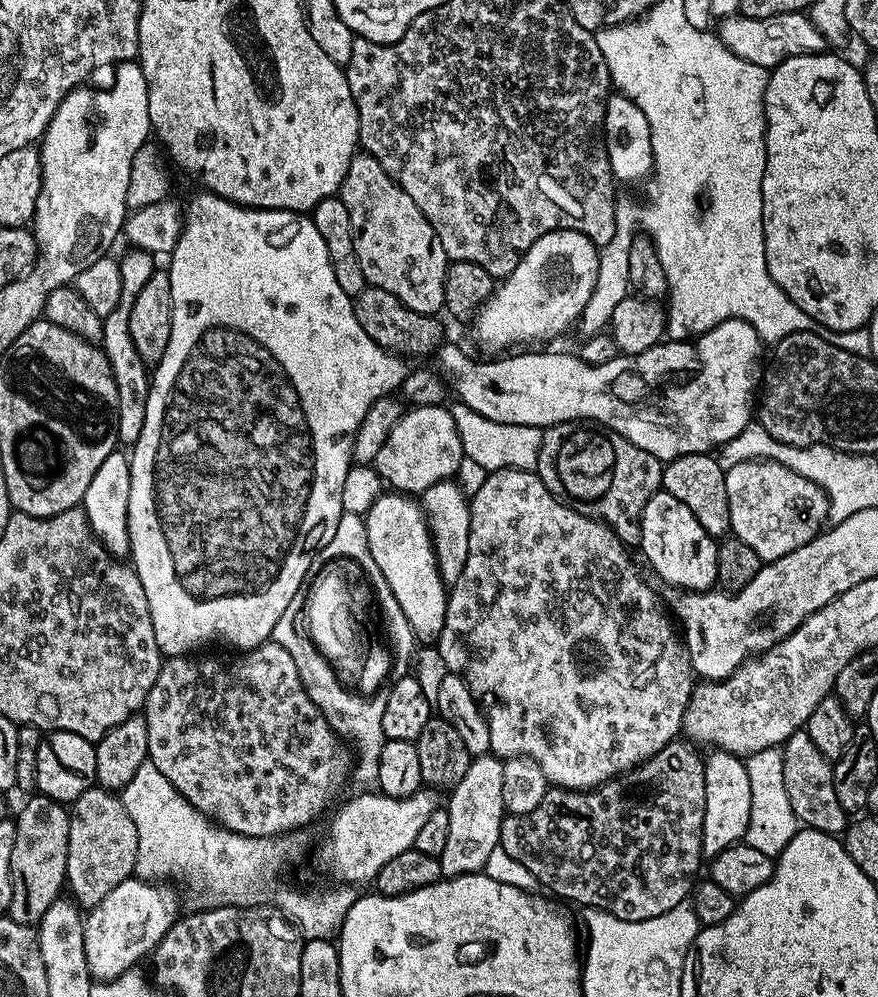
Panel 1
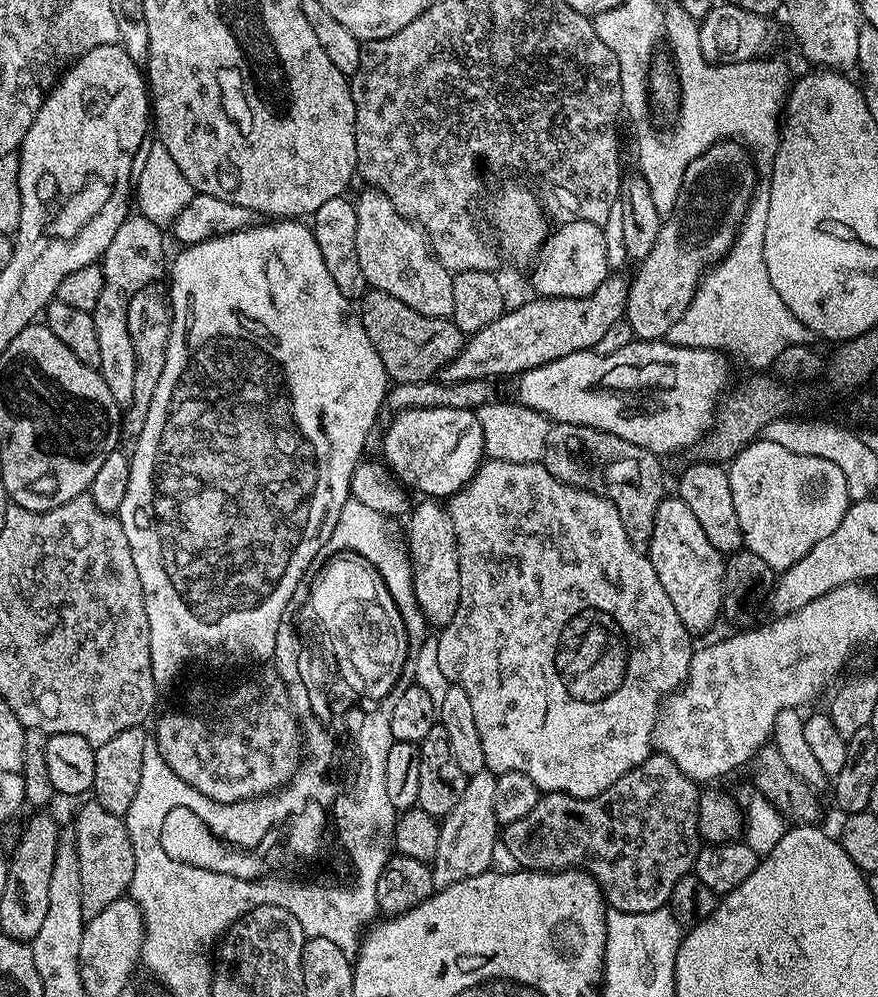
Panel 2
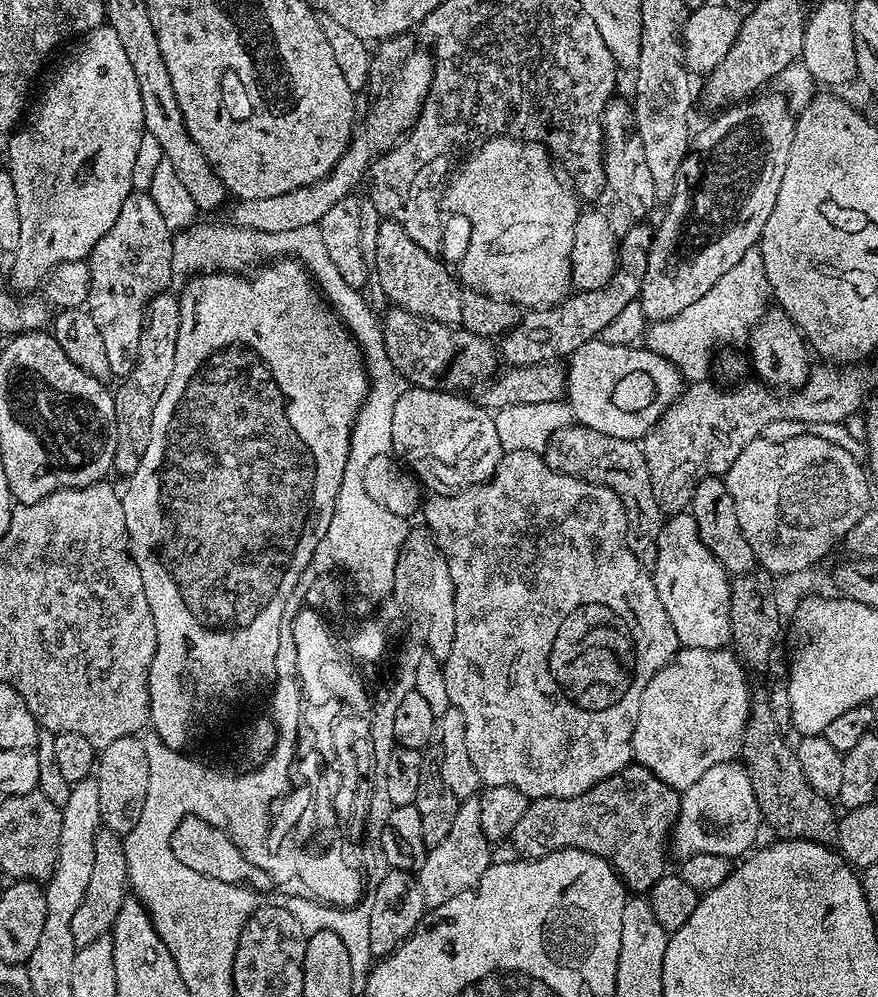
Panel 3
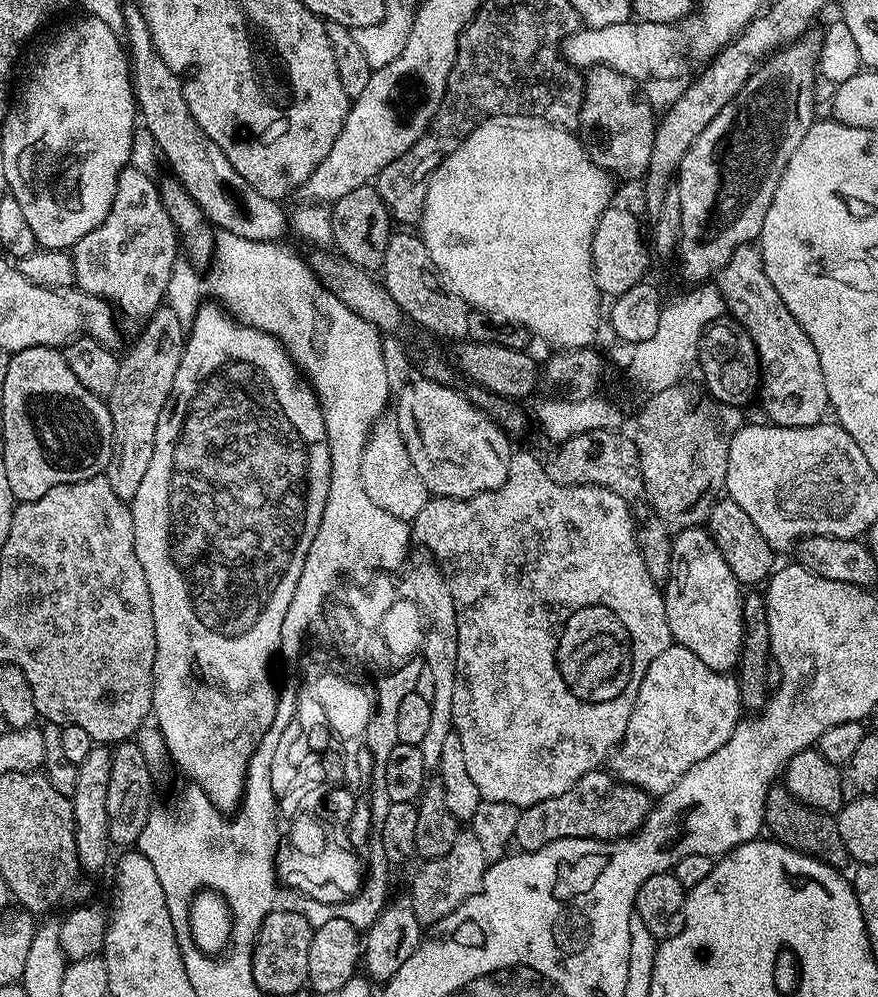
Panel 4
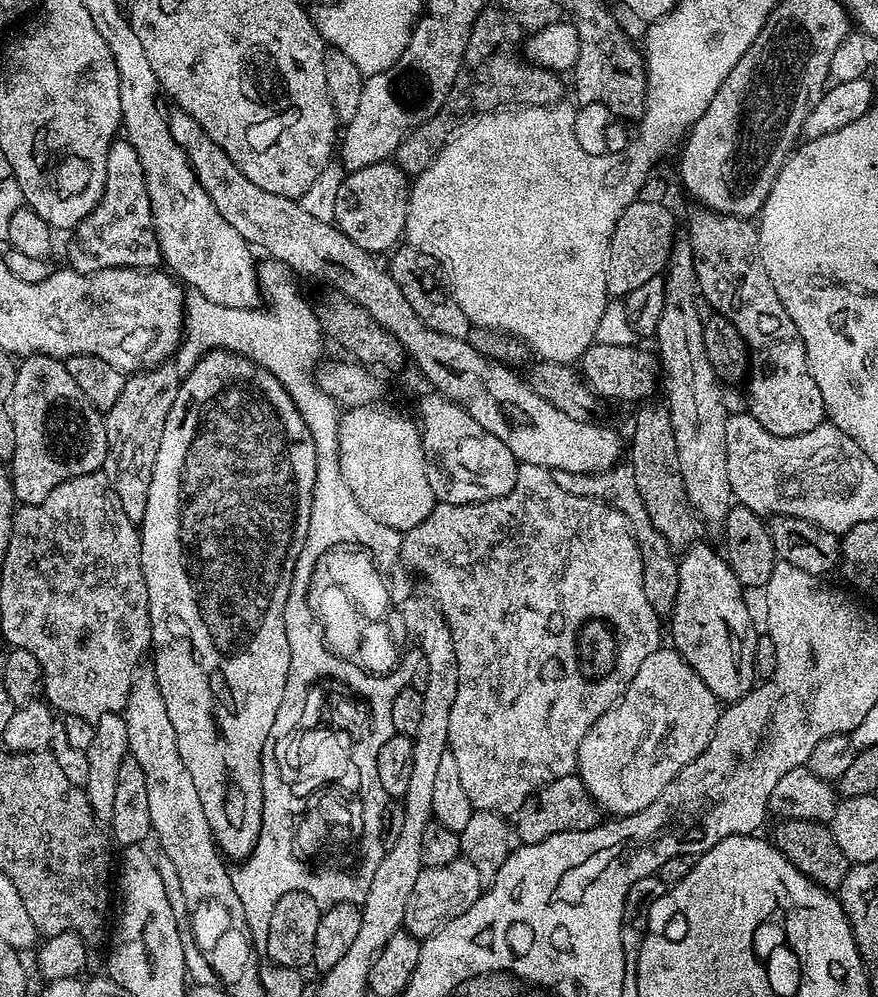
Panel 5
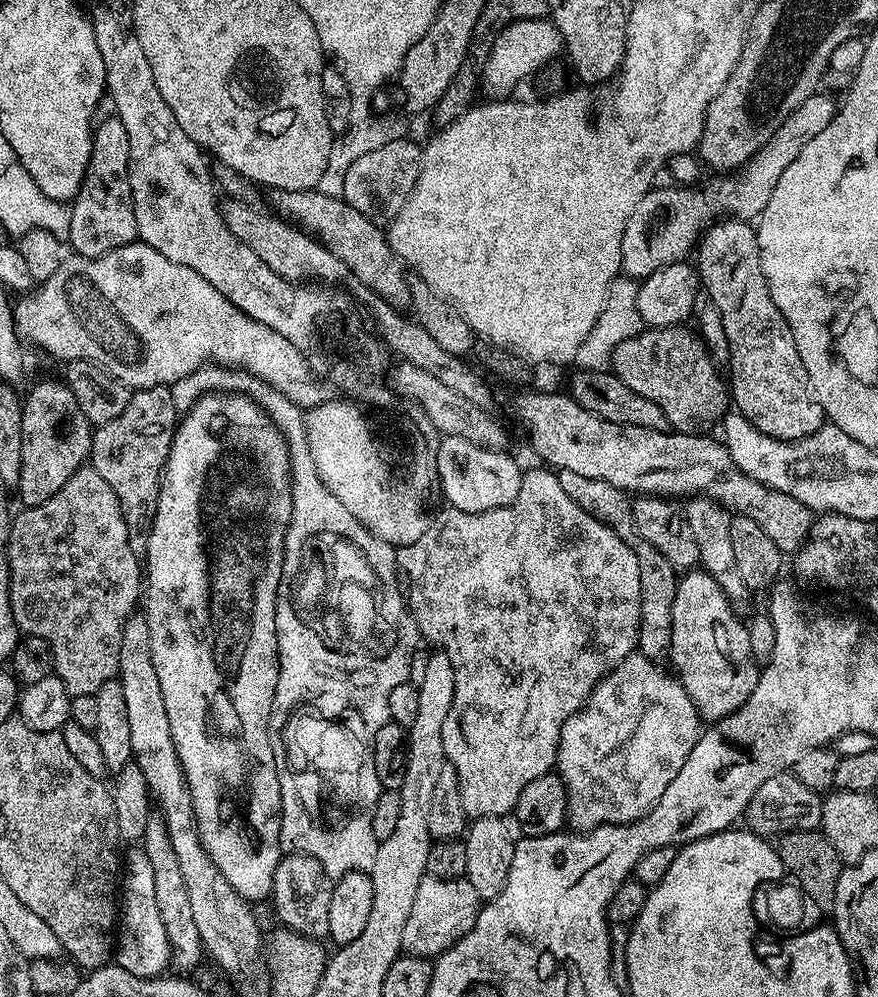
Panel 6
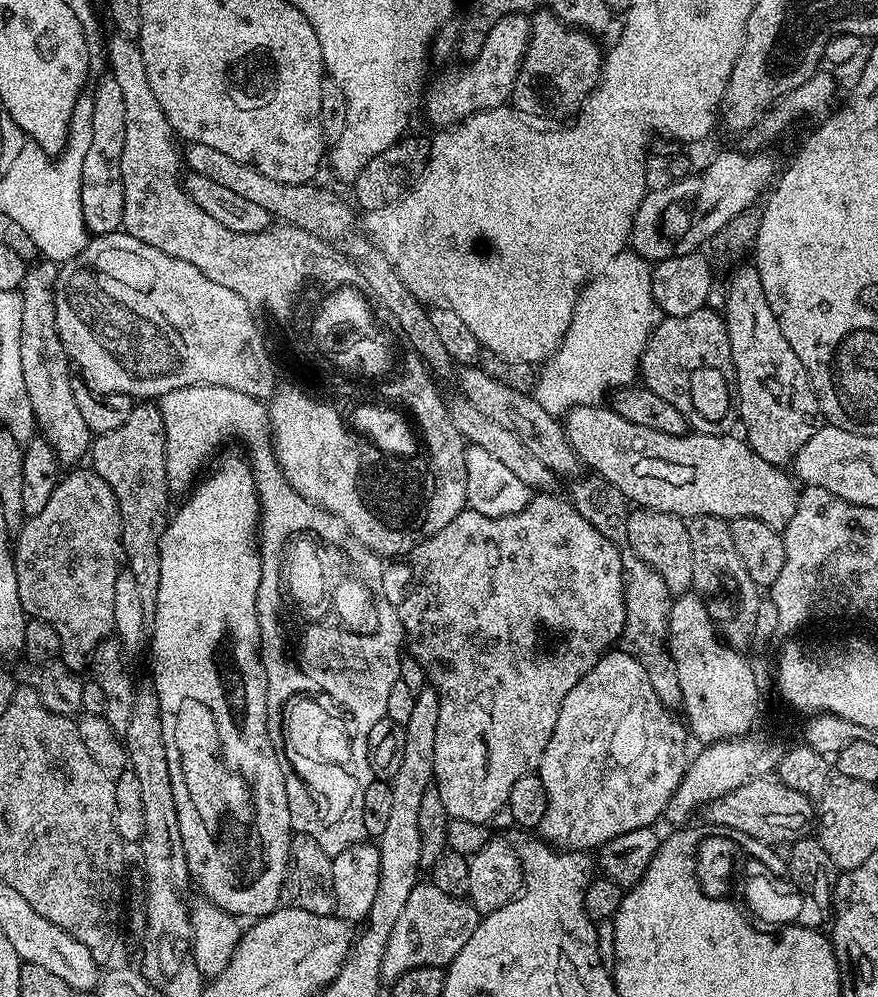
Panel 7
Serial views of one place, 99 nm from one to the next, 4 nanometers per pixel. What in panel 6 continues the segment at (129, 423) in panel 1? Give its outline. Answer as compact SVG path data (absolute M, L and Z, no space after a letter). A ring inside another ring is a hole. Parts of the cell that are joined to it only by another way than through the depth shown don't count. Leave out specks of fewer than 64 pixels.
M109 114L104 121L95 125L92 134L90 162L82 186L70 204L70 230L66 237L71 251L77 256L105 256L110 250L121 248L137 239L134 222L134 198L130 198L128 167L130 166L130 134L122 126L119 116Z

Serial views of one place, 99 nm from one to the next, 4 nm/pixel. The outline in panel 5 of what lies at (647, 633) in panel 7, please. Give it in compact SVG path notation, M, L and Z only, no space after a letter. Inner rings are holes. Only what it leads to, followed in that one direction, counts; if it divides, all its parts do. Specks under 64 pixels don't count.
M621 462L605 472L570 474L570 470L558 470L552 473L552 477L554 482L558 482L558 486L562 486L562 490L570 490L570 494L578 494L582 498L600 500L626 517L628 529L632 531L636 548L642 558L642 590L646 590L646 599L656 611L657 616L671 617L672 608L676 605L678 598L678 582L680 581L678 556L672 545L666 542L666 538L662 538L662 534L658 534L658 530L650 522L650 516L646 514L646 504L642 502L642 496L638 490L638 482L634 482L634 470L631 463Z

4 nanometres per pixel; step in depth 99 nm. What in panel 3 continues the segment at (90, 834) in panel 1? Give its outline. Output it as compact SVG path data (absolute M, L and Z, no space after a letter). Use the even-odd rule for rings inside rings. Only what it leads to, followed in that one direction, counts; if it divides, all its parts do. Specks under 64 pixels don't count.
M101 827L94 842L94 866L90 870L90 882L86 885L86 894L82 894L78 910L74 910L74 919L70 921L70 931L74 934L77 948L98 942L98 938L111 933L112 923L116 920L129 888L124 840L109 828Z

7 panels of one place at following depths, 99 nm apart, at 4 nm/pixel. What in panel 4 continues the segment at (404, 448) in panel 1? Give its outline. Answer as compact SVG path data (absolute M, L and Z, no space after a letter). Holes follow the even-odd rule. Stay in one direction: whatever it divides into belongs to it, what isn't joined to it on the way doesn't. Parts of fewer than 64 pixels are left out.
M412 378L395 393L394 408L395 404L394 415L398 430L402 434L402 442L406 446L406 454L410 454L410 462L414 462L418 478L422 478L433 497L477 496L506 482L510 458L514 451L513 445L508 445L509 433L505 432L485 409L477 408L469 397L467 400L462 393L455 392L452 386L439 384L436 380Z

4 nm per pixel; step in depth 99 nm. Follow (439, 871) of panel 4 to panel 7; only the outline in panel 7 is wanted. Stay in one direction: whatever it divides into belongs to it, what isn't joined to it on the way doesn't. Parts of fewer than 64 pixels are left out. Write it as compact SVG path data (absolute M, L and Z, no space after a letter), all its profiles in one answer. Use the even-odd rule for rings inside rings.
M418 882L406 898L402 914L390 930L386 950L382 954L381 977L385 981L397 980L411 968L444 968L470 942L470 934L480 925L482 915L467 899L442 894L431 882Z

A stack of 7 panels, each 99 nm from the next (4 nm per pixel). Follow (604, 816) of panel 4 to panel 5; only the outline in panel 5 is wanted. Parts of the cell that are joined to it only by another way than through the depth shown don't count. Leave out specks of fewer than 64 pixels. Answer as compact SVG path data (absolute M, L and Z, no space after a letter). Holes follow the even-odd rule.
M579 775L563 776L554 782L539 788L526 802L522 802L520 809L515 812L514 836L520 844L542 842L554 834L563 832L577 832L590 830L601 823L602 809L595 798L588 793Z

